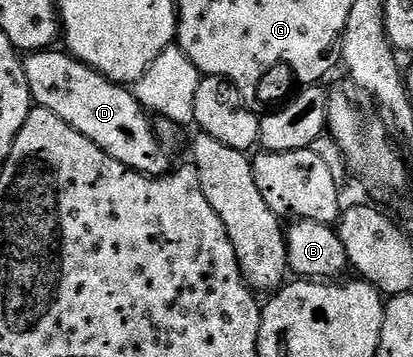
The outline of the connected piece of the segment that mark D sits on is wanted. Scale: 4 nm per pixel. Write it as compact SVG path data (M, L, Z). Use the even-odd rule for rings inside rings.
M32 51L23 58L26 83L39 108L54 111L58 119L102 147L110 159L118 159L118 163L134 171L162 177L173 168L169 150L156 137L153 118L140 106L131 88L103 77L67 51L52 52L56 51Z

